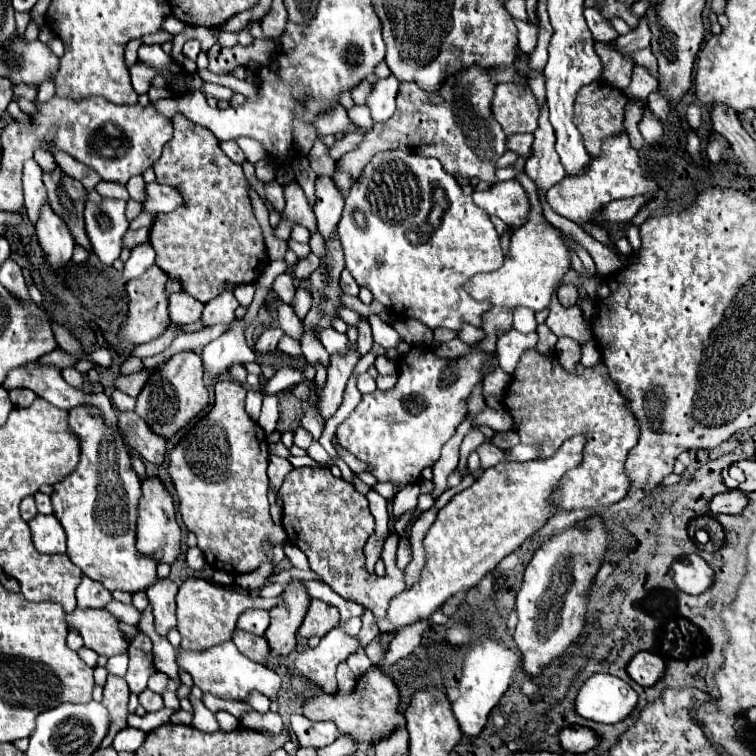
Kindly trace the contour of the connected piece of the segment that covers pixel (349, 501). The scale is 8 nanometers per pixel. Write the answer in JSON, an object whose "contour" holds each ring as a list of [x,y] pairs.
{"contour":[[[321,466],[293,468],[279,488],[279,496],[283,500],[283,526],[289,536],[287,540],[307,554],[311,570],[345,600],[369,608],[375,614],[381,632],[393,632],[393,625],[386,619],[387,606],[389,600],[405,588],[403,572],[396,566],[399,539],[396,534],[390,534],[384,544],[382,560],[387,574],[380,577],[367,572],[363,546],[375,530],[375,518],[369,512],[367,498],[359,494],[351,482],[335,478],[329,468]]]}

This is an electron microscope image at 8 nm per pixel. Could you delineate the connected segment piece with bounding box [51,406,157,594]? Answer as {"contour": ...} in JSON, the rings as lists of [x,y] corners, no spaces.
{"contour":[[[95,406],[69,410],[69,430],[79,438],[79,466],[53,486],[53,516],[67,534],[67,556],[81,572],[103,584],[107,590],[139,592],[157,582],[157,564],[149,556],[139,556],[135,548],[137,502],[141,480],[131,466],[127,444],[119,430],[109,428]]]}

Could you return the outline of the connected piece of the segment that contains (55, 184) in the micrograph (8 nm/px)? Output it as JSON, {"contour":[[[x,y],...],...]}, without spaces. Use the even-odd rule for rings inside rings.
{"contour":[[[57,168],[51,174],[45,172],[43,184],[49,192],[51,210],[59,218],[63,218],[65,226],[71,230],[71,236],[75,238],[75,244],[91,252],[91,242],[85,234],[85,224],[83,224],[83,210],[87,200],[87,190],[83,188],[83,184],[65,176],[61,168]]]}

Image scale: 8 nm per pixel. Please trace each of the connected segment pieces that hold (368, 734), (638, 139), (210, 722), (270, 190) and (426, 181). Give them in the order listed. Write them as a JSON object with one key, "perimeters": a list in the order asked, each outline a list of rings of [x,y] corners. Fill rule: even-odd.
{"perimeters":[[[[371,666],[365,672],[363,686],[355,686],[349,694],[317,694],[303,702],[303,716],[319,722],[319,720],[331,720],[335,722],[337,730],[341,734],[353,736],[357,744],[377,744],[385,738],[389,738],[397,728],[405,728],[405,716],[397,710],[399,708],[399,688],[383,670],[377,666]]],[[[629,102],[625,108],[624,128],[627,131],[633,148],[639,150],[644,140],[638,130],[638,123],[643,116],[643,102]]],[[[193,694],[189,696],[189,700],[191,700],[191,706],[193,706],[193,710],[195,710],[193,726],[195,726],[197,730],[201,730],[201,732],[217,732],[217,730],[219,730],[219,724],[217,724],[217,720],[215,720],[213,712],[209,712],[209,710],[203,706],[203,702],[201,702],[199,698],[195,698]]],[[[269,182],[269,184],[265,184],[265,198],[267,198],[267,202],[277,210],[277,212],[281,212],[283,208],[285,208],[285,196],[283,196],[283,186],[279,184],[279,182]]],[[[403,152],[395,160],[371,160],[359,182],[345,196],[345,210],[339,220],[339,238],[345,252],[347,270],[355,282],[375,296],[381,304],[393,312],[421,320],[431,330],[451,328],[461,330],[463,324],[481,328],[483,314],[491,310],[489,302],[477,302],[465,292],[463,284],[479,274],[497,270],[503,264],[505,254],[499,246],[499,234],[495,232],[489,214],[475,206],[471,196],[465,196],[457,180],[443,170],[435,158],[421,158]]]]}

